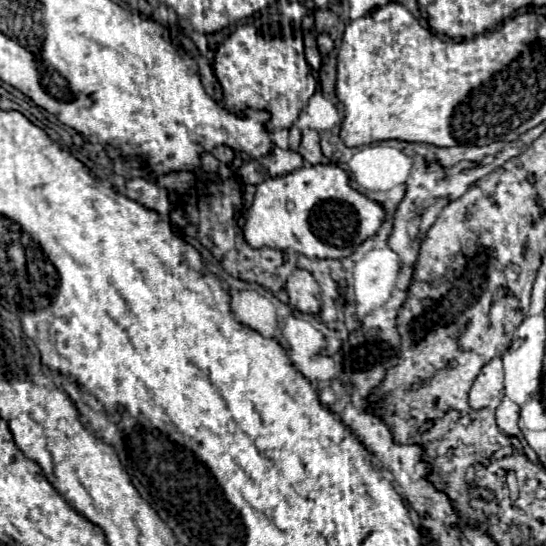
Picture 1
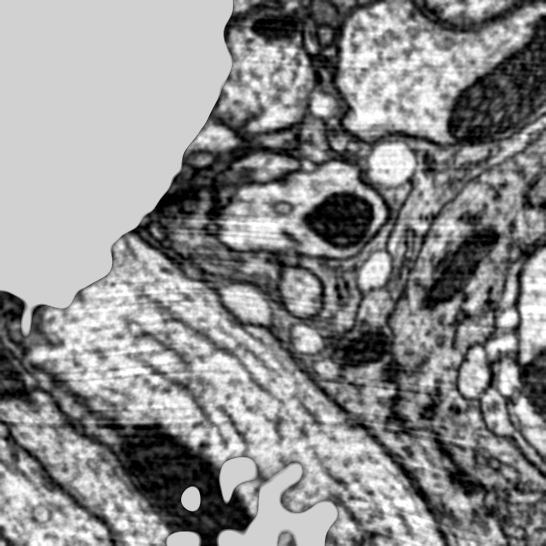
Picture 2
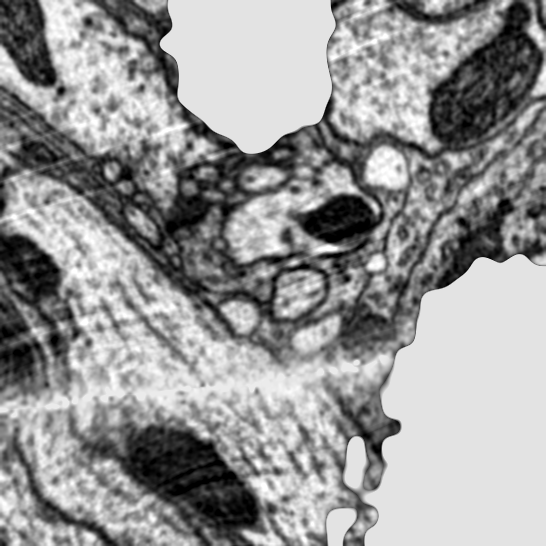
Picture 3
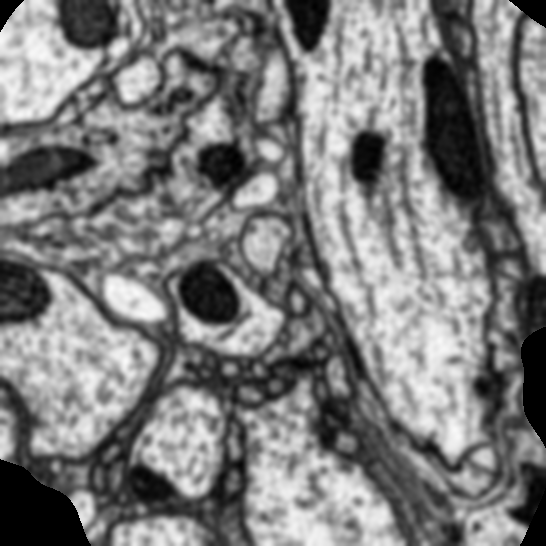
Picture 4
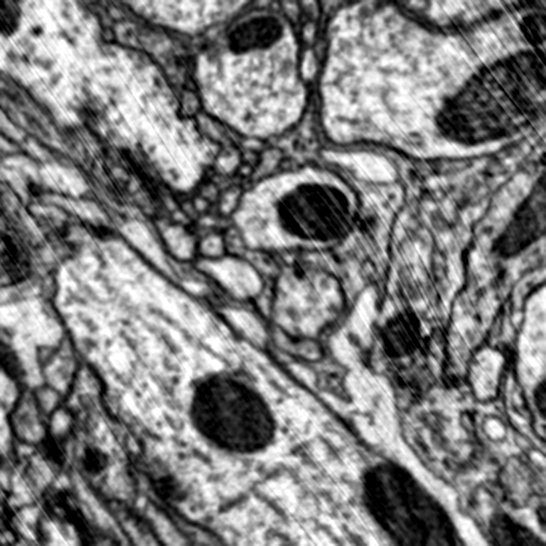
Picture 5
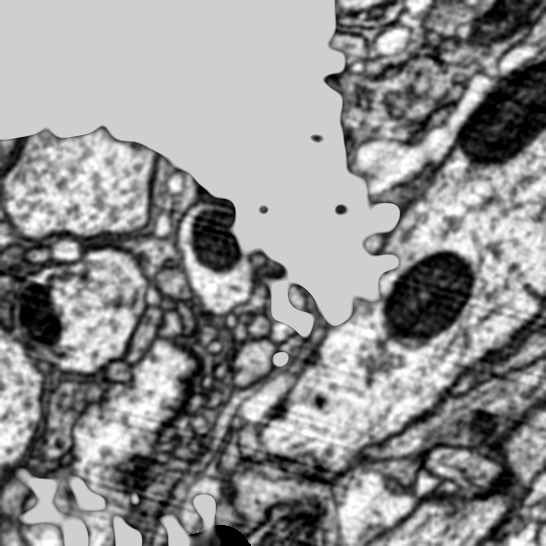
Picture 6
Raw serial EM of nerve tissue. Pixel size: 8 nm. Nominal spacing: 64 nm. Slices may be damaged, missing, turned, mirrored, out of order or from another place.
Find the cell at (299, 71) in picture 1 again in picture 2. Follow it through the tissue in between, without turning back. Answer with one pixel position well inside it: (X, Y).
(265, 77)

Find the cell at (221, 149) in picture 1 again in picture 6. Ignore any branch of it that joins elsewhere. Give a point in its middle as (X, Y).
(171, 325)

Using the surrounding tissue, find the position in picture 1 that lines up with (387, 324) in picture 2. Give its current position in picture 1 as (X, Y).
(403, 328)

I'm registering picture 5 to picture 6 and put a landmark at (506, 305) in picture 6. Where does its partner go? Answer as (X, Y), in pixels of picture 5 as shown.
(204, 486)

